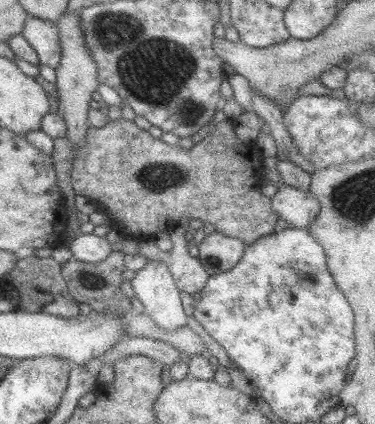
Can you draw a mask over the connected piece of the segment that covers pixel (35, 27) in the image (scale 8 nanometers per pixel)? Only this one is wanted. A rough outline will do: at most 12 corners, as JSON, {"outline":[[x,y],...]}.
{"outline":[[27,17],[21,36],[40,63],[57,68],[62,57],[57,22]]}

